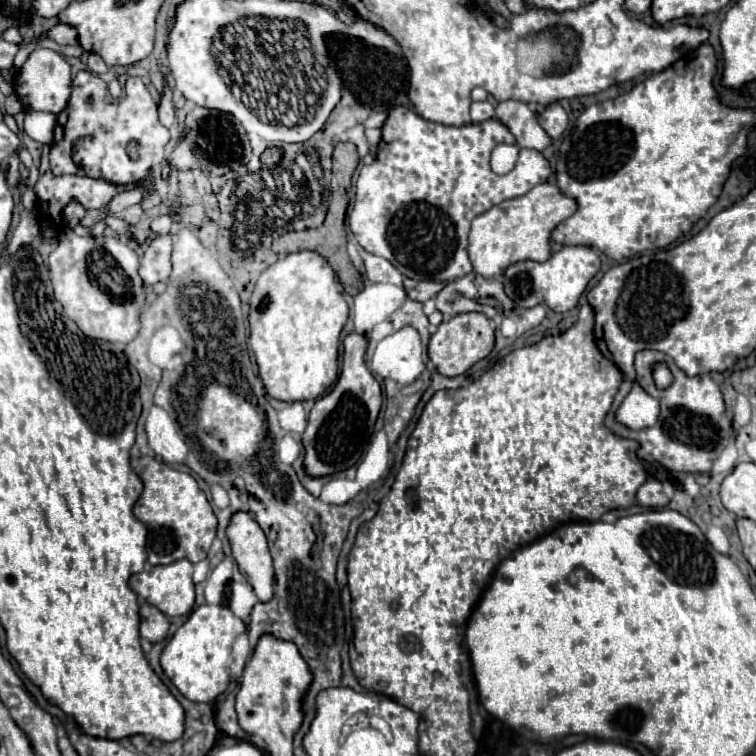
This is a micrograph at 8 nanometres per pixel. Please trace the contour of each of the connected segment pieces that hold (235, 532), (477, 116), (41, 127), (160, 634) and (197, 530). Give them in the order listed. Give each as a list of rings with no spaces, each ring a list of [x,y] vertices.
[[[235,511],[231,515],[227,529],[225,529],[225,535],[231,543],[231,553],[237,561],[237,565],[239,565],[239,571],[253,585],[259,601],[269,601],[273,597],[273,583],[275,583],[273,581],[273,561],[271,561],[271,553],[269,553],[269,547],[267,547],[267,537],[265,537],[263,529],[259,527],[259,523],[253,519],[251,513]]]
[[[473,101],[471,103],[471,121],[481,123],[495,117],[495,107],[489,101]]]
[[[27,111],[25,113],[25,123],[23,129],[25,133],[39,141],[39,143],[53,143],[53,129],[55,129],[57,115],[55,113],[45,113],[45,111]]]
[[[143,603],[141,609],[139,609],[139,617],[141,617],[141,627],[139,627],[141,637],[149,639],[151,643],[163,641],[167,637],[169,621],[167,621],[167,617],[159,609],[155,609],[149,603]]]
[[[141,457],[135,473],[143,481],[143,493],[133,507],[133,515],[147,527],[147,553],[151,565],[165,565],[187,557],[197,563],[207,557],[217,533],[217,517],[197,481],[183,471],[171,469],[155,457]]]

